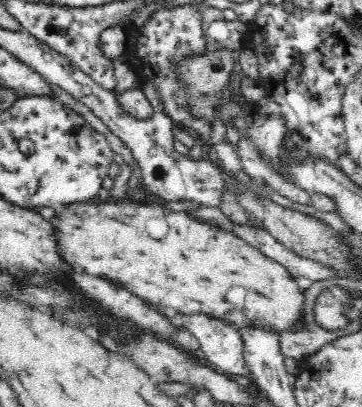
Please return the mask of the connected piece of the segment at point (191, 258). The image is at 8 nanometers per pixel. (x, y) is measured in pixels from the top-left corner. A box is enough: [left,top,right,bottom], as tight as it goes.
[51,183,301,332]

